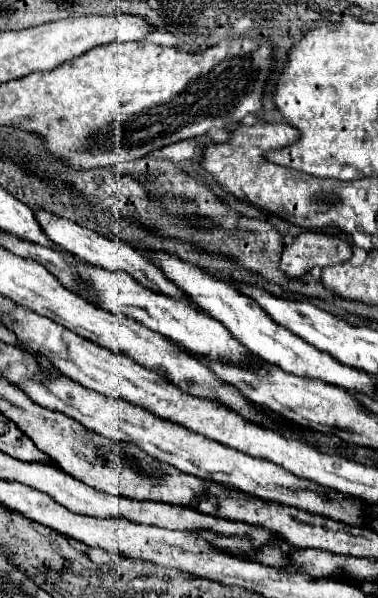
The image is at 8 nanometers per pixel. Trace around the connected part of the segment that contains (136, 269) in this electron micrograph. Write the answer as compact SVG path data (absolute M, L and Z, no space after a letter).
M41 207L33 209L35 213L35 219L37 223L41 225L43 233L55 243L59 245L61 249L77 255L79 259L83 259L85 263L93 263L97 267L103 267L103 269L109 269L109 271L127 271L133 279L137 279L139 283L143 283L147 289L153 289L153 291L159 291L159 293L165 293L165 295L171 295L171 297L179 297L179 299L185 299L183 297L183 291L179 291L169 279L163 277L163 273L147 259L143 259L143 255L133 249L129 243L123 243L123 241L113 241L109 237L103 237L91 229L85 229L81 227L79 223L71 221L71 219L65 219L65 217L59 217L59 215L53 215Z

